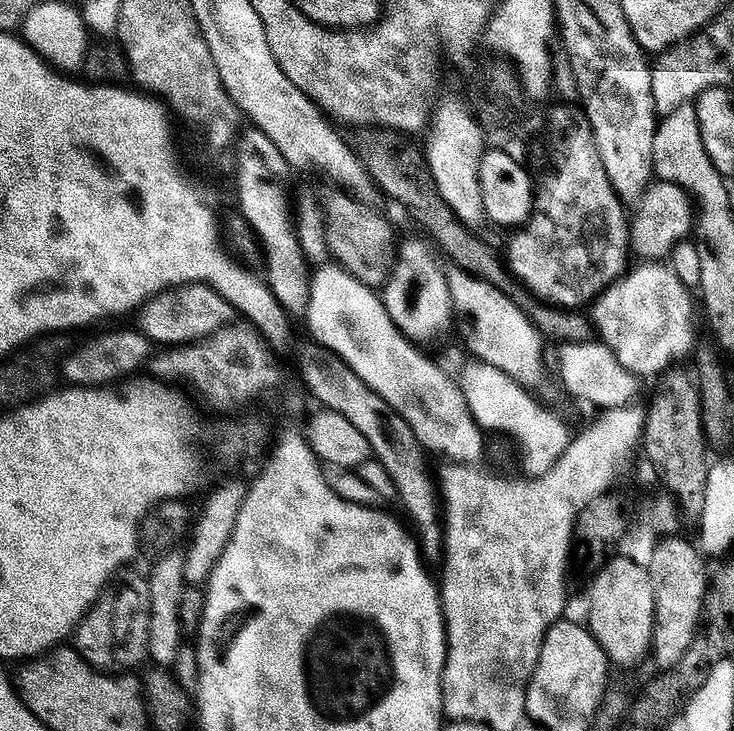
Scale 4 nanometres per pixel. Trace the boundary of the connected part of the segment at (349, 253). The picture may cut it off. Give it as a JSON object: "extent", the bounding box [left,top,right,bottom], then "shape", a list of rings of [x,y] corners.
{"extent":[322,191,398,289],"shape":[[[332,191],[322,196],[329,257],[366,287],[383,289],[396,262],[398,235],[392,229],[391,222],[379,212],[379,207],[360,201],[349,191]]]}

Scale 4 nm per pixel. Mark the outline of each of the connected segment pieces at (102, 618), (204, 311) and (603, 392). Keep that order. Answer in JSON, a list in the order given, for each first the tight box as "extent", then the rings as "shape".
[{"extent":[74,591,150,674],"shape":[[[105,591],[74,629],[74,647],[91,668],[105,674],[124,674],[148,656],[150,610],[147,595]]]},{"extent":[135,284,236,346],"shape":[[[180,284],[166,288],[157,296],[142,303],[135,318],[137,331],[160,346],[178,346],[199,340],[218,329],[233,323],[236,311],[232,304],[226,302],[206,284]]]},{"extent":[556,338,638,410],"shape":[[[589,338],[577,344],[559,345],[556,356],[556,372],[560,375],[560,384],[576,400],[585,400],[593,404],[596,410],[605,408],[623,408],[633,403],[636,397],[638,378],[599,339]]]}]

